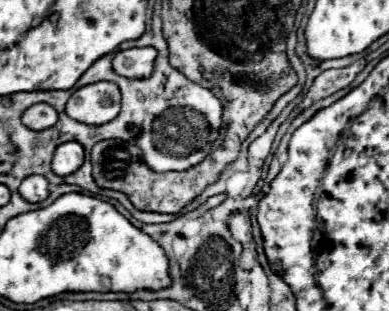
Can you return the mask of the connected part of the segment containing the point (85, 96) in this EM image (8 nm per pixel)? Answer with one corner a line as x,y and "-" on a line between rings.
95,82
87,84
73,92
67,102
67,116
91,124
101,126
111,122
121,110
121,92
113,82

